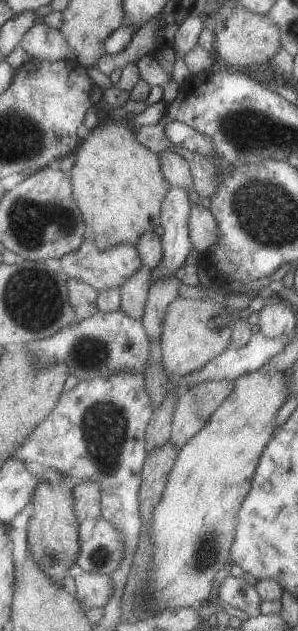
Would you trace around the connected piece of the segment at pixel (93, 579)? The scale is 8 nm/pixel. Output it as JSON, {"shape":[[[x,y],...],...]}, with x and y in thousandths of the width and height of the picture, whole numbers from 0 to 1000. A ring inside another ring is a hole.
{"shape":[[[275,906],[252,914],[268,952],[289,965],[356,962],[376,946],[376,918],[366,910]]]}

